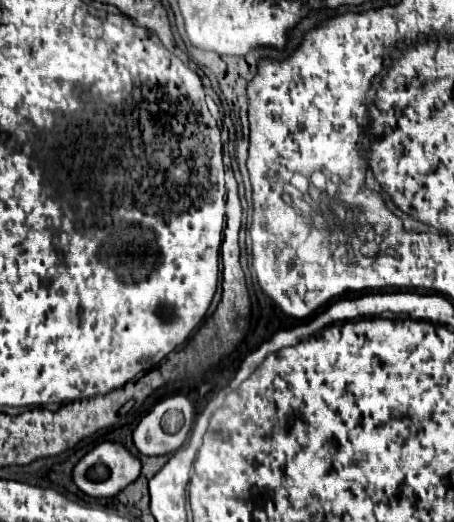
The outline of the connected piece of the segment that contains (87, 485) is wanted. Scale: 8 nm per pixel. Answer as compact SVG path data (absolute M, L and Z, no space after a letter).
M102 442L92 452L88 452L72 470L74 484L92 498L112 498L120 490L124 490L130 482L140 476L140 460L134 458L122 444L118 442Z

